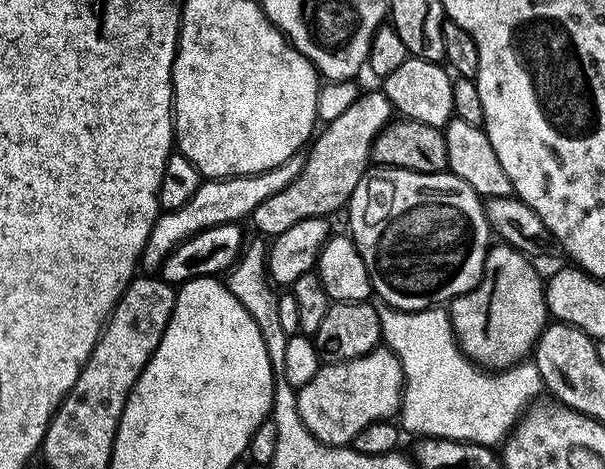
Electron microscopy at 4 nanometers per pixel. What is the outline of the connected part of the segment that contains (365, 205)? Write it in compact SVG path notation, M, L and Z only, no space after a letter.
M372 167L361 178L361 182L357 182L357 190L353 190L351 199L345 205L347 224L351 227L349 235L352 242L357 246L357 250L367 267L367 273L371 279L372 293L376 297L379 295L378 299L382 303L394 308L400 308L406 312L420 312L426 308L446 305L454 300L456 296L473 290L481 282L483 271L485 270L485 258L493 244L493 233L486 218L484 205L484 201L473 190L473 186L469 186L469 182L461 182L461 178L457 178L449 170L446 172L414 172L404 168Z

